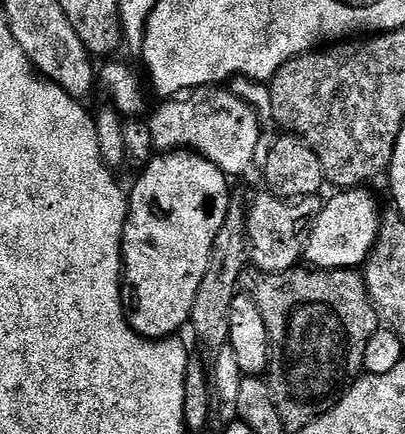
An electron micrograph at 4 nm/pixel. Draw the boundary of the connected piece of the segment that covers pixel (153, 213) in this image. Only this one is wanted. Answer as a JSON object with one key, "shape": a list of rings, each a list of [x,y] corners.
{"shape":[[[163,151],[146,162],[143,174],[135,181],[135,186],[129,189],[129,200],[127,202],[127,222],[123,232],[123,287],[125,296],[123,308],[127,315],[127,321],[131,325],[134,333],[139,333],[148,341],[158,341],[160,339],[171,339],[176,336],[179,328],[186,326],[191,320],[194,300],[197,299],[198,288],[205,273],[211,268],[211,262],[216,256],[215,240],[219,237],[219,232],[223,229],[223,224],[227,221],[227,212],[231,209],[231,189],[229,178],[226,173],[221,172],[209,159],[205,159],[199,153],[190,151]]]}

